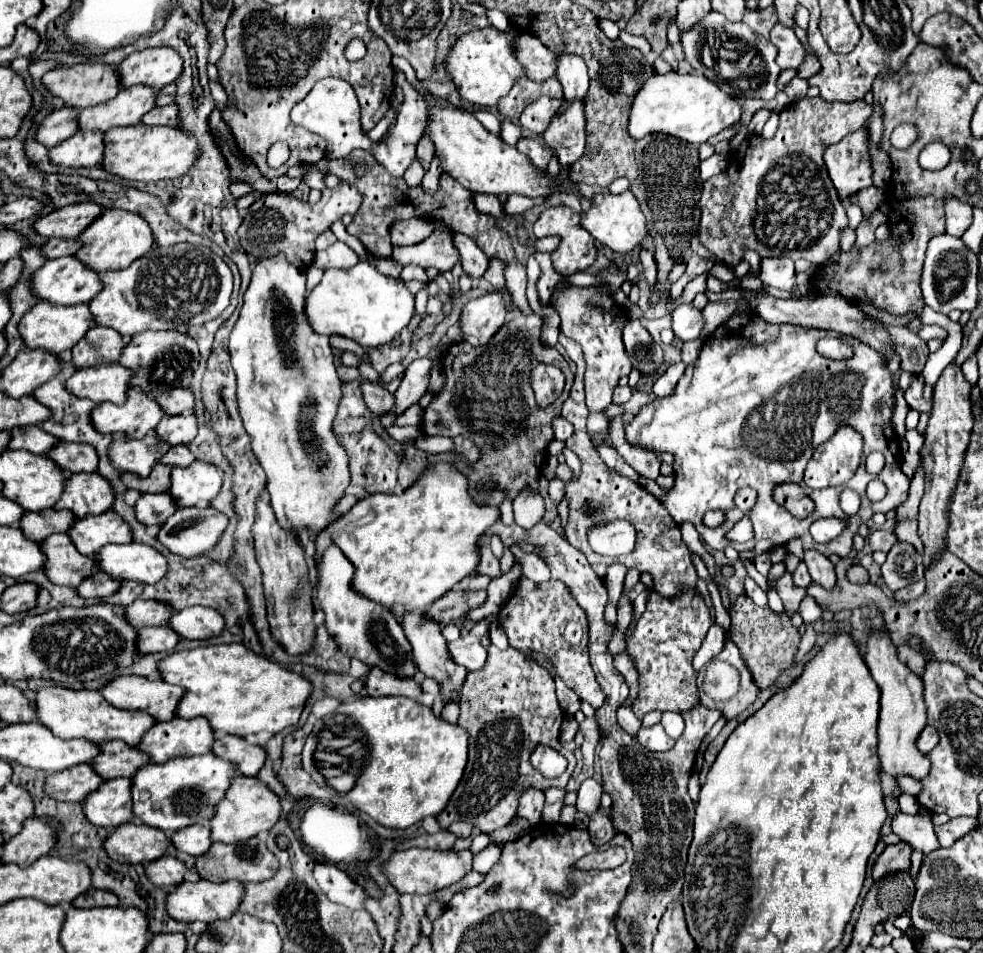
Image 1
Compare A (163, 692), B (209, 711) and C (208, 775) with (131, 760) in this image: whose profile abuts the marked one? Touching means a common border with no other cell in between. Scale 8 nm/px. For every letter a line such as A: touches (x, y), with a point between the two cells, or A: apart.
A: apart
B: apart
C: touches (140, 768)

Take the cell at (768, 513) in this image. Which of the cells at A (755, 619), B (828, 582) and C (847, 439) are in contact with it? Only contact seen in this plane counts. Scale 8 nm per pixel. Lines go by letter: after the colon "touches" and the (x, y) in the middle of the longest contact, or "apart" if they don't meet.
A: apart
B: touches (818, 552)
C: touches (823, 442)

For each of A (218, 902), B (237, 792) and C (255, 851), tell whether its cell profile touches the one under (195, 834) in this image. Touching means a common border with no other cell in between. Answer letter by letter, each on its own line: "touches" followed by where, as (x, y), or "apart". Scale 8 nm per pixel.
A: apart
B: touches (210, 833)
C: touches (206, 851)

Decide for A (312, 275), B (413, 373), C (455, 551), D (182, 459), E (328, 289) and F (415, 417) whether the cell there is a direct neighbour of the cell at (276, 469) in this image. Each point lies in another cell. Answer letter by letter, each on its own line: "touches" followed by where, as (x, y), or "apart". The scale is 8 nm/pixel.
A: touches (305, 283)
B: apart
C: touches (327, 527)
D: apart
E: touches (309, 322)
F: apart

